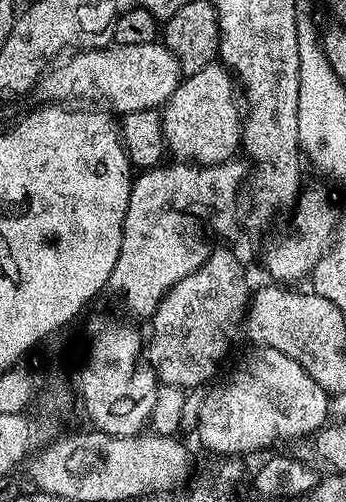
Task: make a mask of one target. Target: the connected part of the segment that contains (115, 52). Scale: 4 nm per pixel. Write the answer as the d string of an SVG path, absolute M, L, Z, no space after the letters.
M111 43L105 49L84 49L67 59L64 65L56 64L40 77L37 93L44 97L44 102L102 103L104 106L112 105L107 107L122 115L133 111L159 109L166 105L173 91L177 91L181 80L177 59L162 43Z

